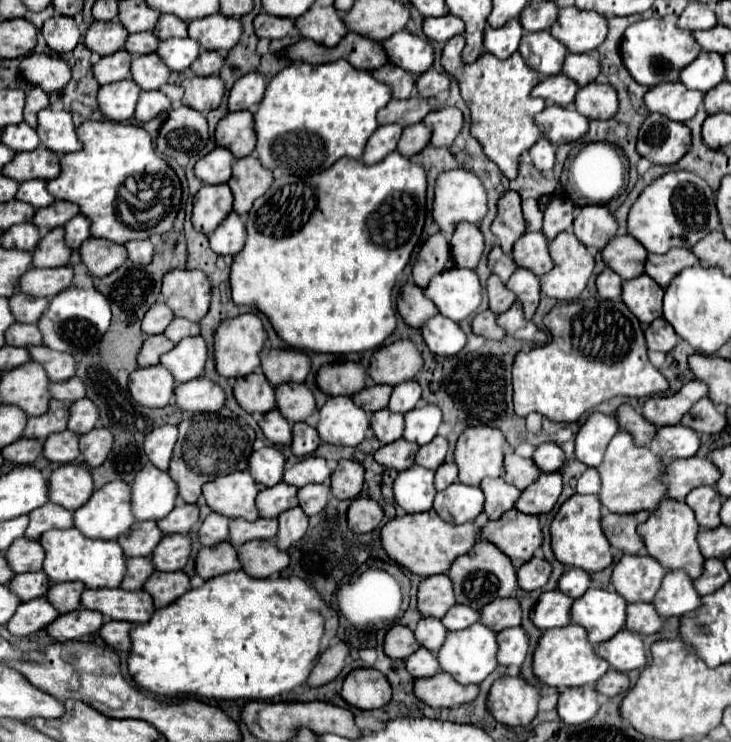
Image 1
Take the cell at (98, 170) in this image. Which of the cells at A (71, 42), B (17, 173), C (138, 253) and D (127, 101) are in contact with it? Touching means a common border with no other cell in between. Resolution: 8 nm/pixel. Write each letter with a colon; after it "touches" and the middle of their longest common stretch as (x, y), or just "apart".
A: apart
B: touches (59, 170)
C: touches (138, 239)
D: touches (110, 119)

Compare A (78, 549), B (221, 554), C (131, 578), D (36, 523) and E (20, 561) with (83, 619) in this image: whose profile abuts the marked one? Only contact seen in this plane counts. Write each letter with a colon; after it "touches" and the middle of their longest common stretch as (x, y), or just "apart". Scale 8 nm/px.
A: apart
B: apart
C: apart
D: apart
E: apart

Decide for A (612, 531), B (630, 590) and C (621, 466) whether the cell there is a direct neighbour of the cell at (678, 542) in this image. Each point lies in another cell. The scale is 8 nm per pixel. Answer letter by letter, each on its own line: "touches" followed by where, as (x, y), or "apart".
A: touches (639, 534)
B: touches (655, 560)
C: touches (657, 504)

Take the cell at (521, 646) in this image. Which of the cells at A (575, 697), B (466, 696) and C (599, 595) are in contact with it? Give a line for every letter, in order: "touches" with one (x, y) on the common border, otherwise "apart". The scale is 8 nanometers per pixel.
A: apart
B: apart
C: apart

